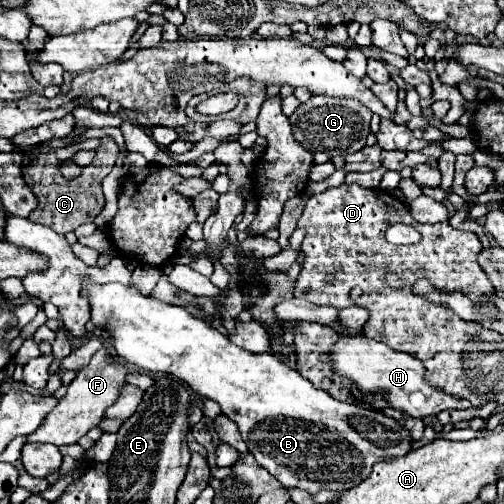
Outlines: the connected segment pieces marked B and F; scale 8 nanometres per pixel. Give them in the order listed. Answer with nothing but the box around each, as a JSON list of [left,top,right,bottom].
[[81,278,413,494],[27,348,127,446]]

